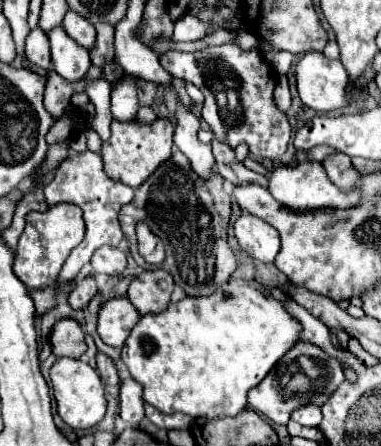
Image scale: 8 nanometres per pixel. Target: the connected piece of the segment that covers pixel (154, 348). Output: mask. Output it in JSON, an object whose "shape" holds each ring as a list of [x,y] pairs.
{"shape":[[[231,277],[229,281],[225,281],[223,285],[219,285],[215,293],[211,293],[211,295],[207,295],[207,297],[185,297],[185,299],[179,301],[179,303],[169,303],[169,307],[167,307],[163,313],[147,313],[147,315],[141,315],[139,321],[137,321],[137,325],[133,327],[131,335],[129,335],[127,341],[125,341],[125,345],[127,345],[127,359],[125,359],[125,365],[129,367],[131,377],[143,385],[145,401],[147,401],[149,405],[157,407],[159,411],[165,411],[165,413],[185,413],[185,415],[191,415],[193,419],[195,419],[195,417],[203,417],[203,419],[223,419],[223,417],[235,417],[235,415],[239,415],[239,413],[245,409],[249,389],[263,381],[263,377],[267,375],[267,371],[271,371],[271,367],[295,345],[297,337],[299,337],[299,323],[295,323],[295,319],[291,319],[291,315],[287,315],[285,307],[283,307],[279,301],[275,301],[275,299],[273,299],[259,283],[255,283],[255,281]]]}

